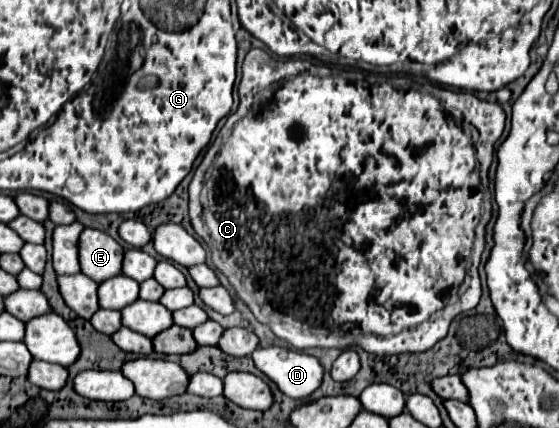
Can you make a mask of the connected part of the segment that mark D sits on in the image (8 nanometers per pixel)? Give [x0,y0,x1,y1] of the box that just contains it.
[254,346,322,398]

